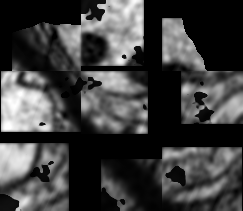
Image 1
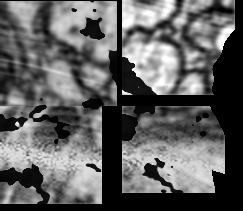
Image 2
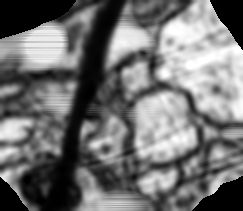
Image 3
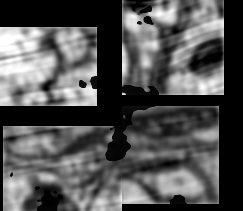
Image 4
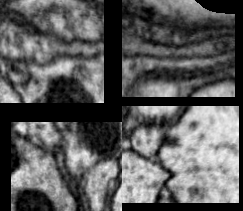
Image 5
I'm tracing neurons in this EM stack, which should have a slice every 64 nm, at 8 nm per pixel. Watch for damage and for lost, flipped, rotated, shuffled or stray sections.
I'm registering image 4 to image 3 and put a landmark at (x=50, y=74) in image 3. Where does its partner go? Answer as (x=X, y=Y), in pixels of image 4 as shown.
(x=76, y=145)

